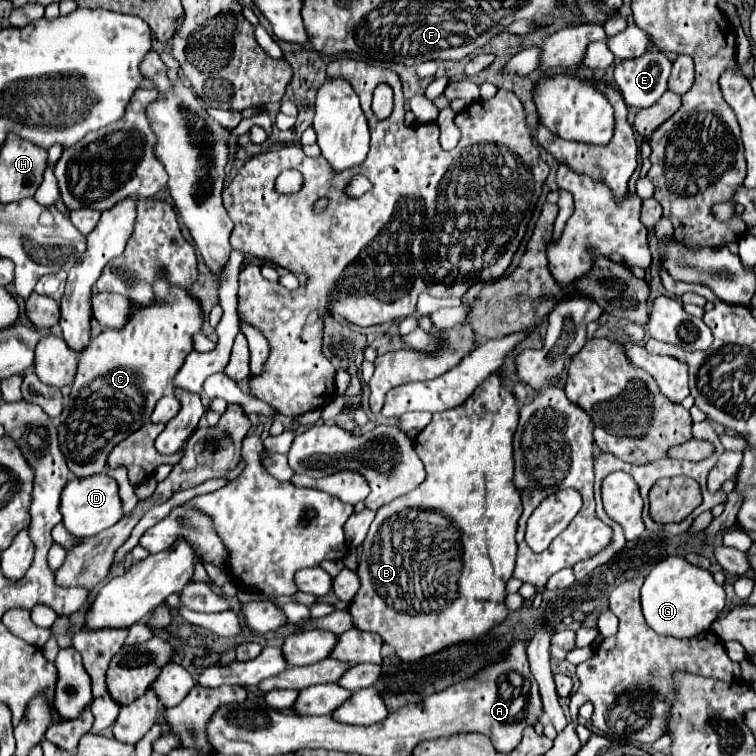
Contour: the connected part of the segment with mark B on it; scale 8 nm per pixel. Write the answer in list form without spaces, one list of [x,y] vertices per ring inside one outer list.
[[[490,375],[462,405],[434,413],[430,425],[418,433],[416,451],[424,461],[426,481],[412,493],[376,511],[368,537],[362,543],[360,591],[350,605],[350,615],[358,629],[378,633],[392,645],[402,661],[416,661],[446,645],[482,637],[494,621],[502,621],[508,615],[504,589],[514,571],[514,535],[522,513],[522,501],[514,483],[510,483],[514,475],[512,435],[516,425],[518,405],[512,391],[502,387],[498,375]]]

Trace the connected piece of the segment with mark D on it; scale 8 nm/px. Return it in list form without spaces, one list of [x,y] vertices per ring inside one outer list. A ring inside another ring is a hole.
[[[94,475],[94,477],[84,477],[84,479],[70,479],[66,489],[62,491],[62,501],[60,509],[64,515],[64,525],[66,529],[76,535],[76,537],[92,537],[98,535],[100,531],[116,525],[122,517],[122,499],[118,495],[118,483],[110,475]]]

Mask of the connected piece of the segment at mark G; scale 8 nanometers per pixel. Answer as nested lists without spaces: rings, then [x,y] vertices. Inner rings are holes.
[[[680,555],[666,557],[658,565],[654,565],[654,569],[644,579],[640,595],[646,623],[658,635],[670,635],[678,639],[696,637],[698,633],[706,631],[710,623],[718,617],[718,613],[724,609],[726,601],[724,589],[706,569],[688,563]]]

